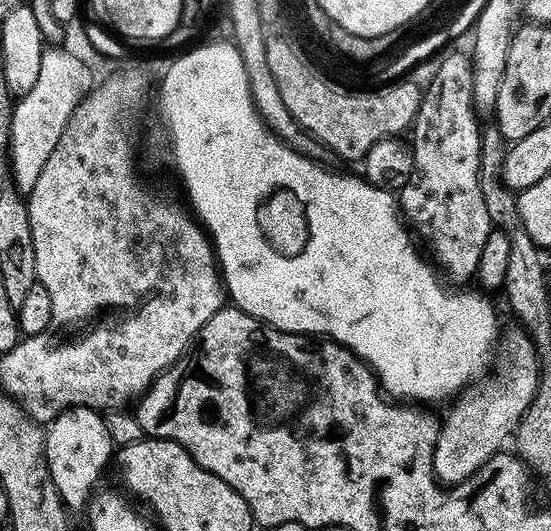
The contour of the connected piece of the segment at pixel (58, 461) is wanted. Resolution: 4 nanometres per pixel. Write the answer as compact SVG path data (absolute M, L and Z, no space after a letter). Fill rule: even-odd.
M72 406L49 424L45 434L47 467L62 504L71 514L81 514L87 508L95 490L93 484L114 457L116 446L102 417L92 408Z

